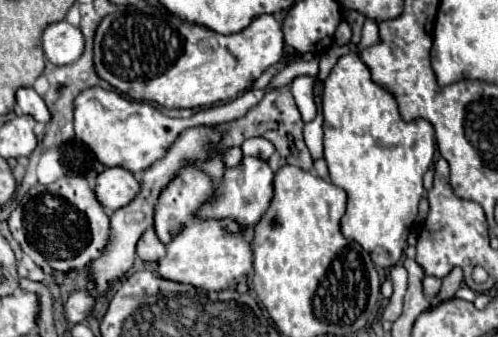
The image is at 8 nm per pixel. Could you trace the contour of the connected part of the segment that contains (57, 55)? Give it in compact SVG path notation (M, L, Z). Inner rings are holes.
M66 19L50 23L42 37L44 53L54 65L68 65L84 51L84 35L80 27L70 25Z

